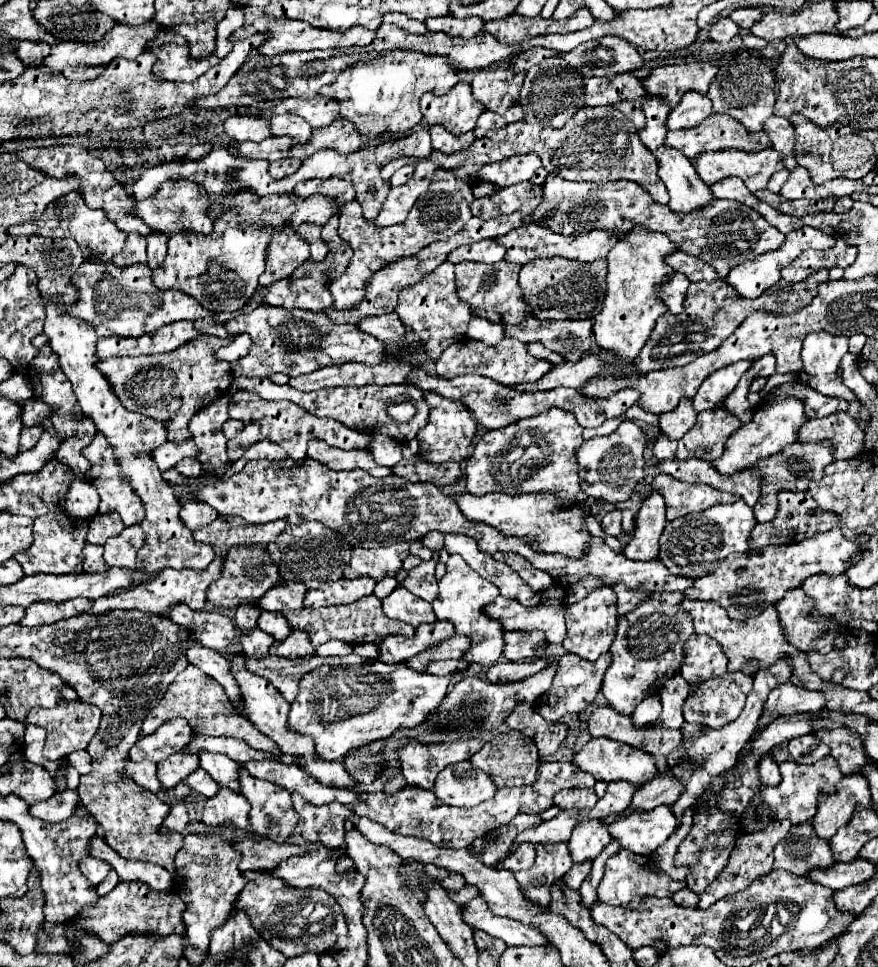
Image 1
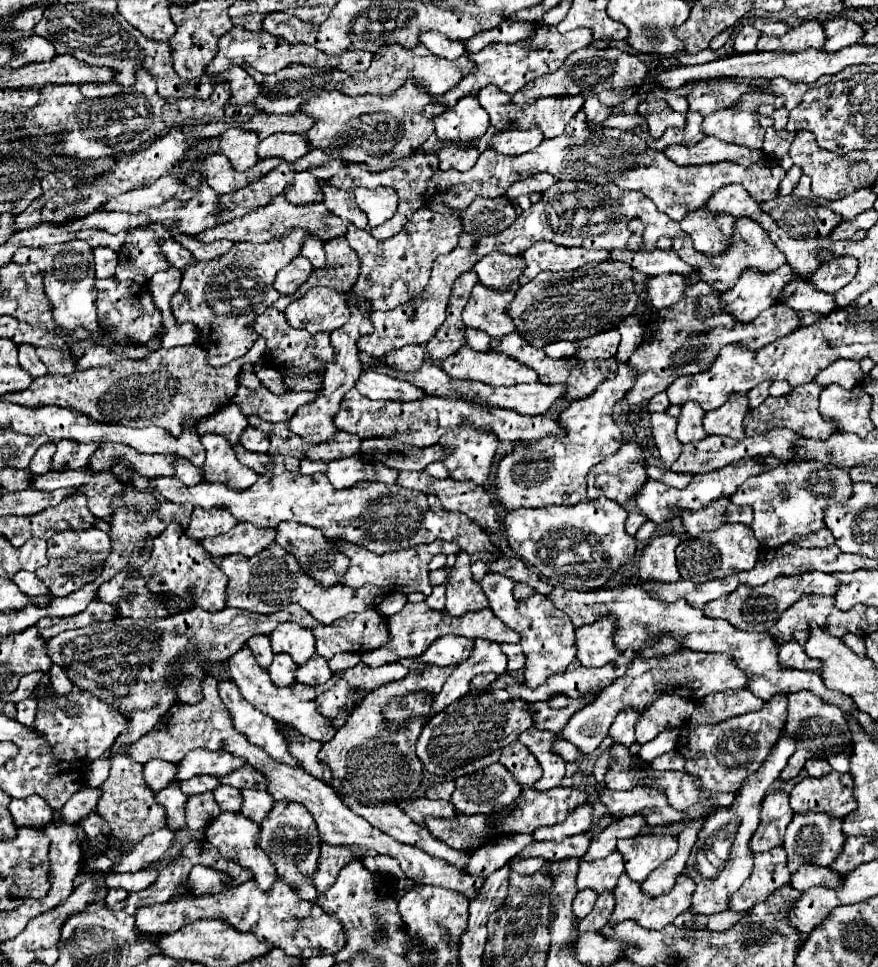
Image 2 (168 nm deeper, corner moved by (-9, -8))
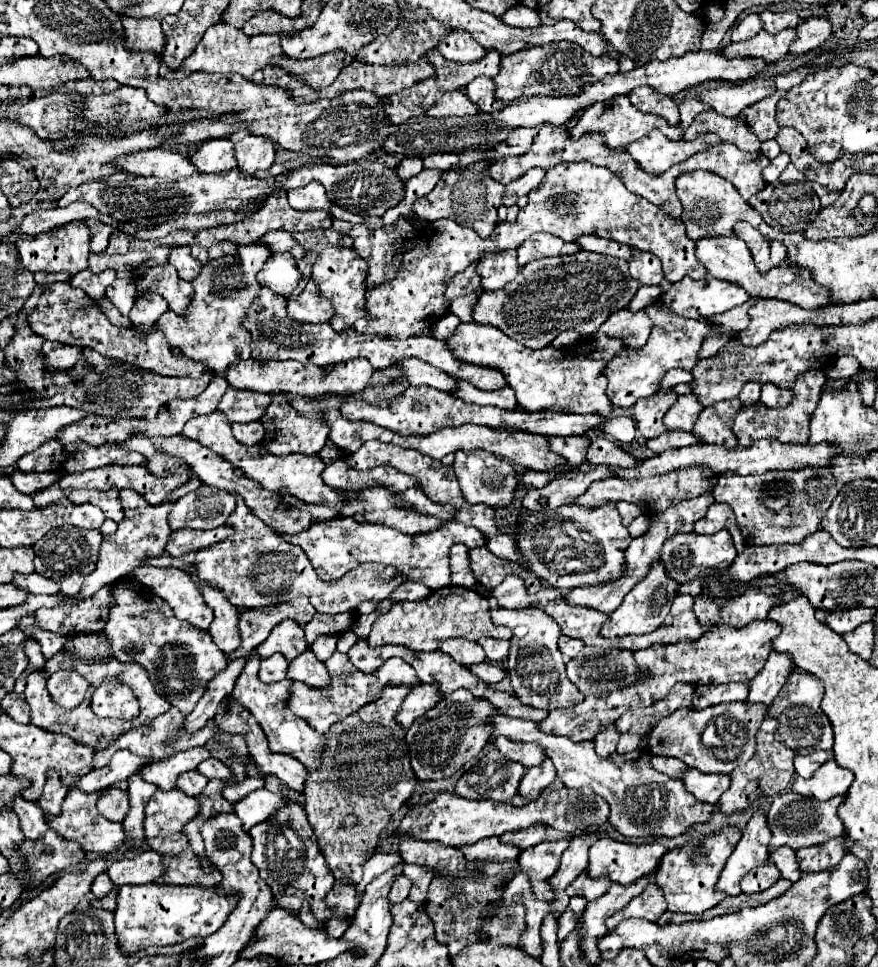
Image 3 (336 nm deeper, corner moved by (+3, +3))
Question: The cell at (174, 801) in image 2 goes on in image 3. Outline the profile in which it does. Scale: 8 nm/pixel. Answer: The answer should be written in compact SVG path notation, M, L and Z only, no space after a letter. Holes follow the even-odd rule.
M174 788L174 790L158 790L150 798L150 802L146 804L144 828L146 828L148 846L158 854L180 854L180 852L184 852L184 848L190 846L188 836L184 834L184 826L190 820L194 820L198 814L200 814L200 802L196 802L196 798L186 796L178 788Z

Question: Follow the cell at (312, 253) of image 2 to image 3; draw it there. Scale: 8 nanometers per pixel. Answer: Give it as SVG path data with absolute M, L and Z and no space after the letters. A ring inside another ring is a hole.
M276 230L276 232L264 234L264 238L260 238L258 244L268 246L274 254L278 254L278 252L290 252L294 258L302 258L304 256L304 250L294 242L292 234L284 232L284 230Z

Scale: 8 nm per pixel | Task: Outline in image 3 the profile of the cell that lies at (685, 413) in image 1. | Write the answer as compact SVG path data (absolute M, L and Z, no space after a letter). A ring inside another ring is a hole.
M686 394L686 396L678 396L676 406L672 406L666 416L664 416L664 424L668 430L684 430L684 432L692 432L694 422L698 420L700 412L704 408L700 406L698 398L694 394Z

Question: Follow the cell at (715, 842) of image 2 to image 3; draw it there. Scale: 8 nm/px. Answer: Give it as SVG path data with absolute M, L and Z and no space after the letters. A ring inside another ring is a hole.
M722 828L712 838L706 838L706 842L700 848L690 846L690 848L666 852L666 856L662 858L662 864L656 872L656 884L662 888L670 912L702 914L726 898L722 892L716 890L716 882L720 878L720 872L722 872L728 856L736 848L736 842L740 840L740 836L742 836L740 830L736 830L736 828Z

